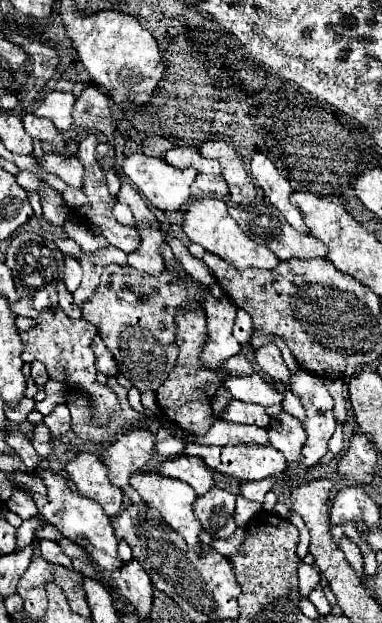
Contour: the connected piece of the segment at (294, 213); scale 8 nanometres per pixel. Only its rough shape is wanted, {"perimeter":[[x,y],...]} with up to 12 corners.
{"perimeter":[[257,152],[251,174],[267,200],[295,230],[309,234],[301,212],[289,202],[289,180]]}

